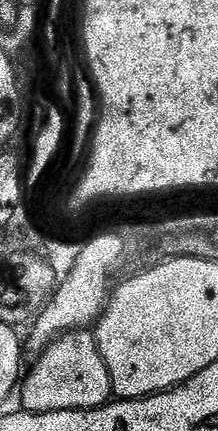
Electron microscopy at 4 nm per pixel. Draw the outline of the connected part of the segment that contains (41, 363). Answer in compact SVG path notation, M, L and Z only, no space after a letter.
M87 329L69 330L67 334L52 339L33 362L36 363L33 364L32 371L23 375L22 385L18 390L18 399L24 405L21 407L29 414L49 414L59 410L97 410L100 406L107 406L113 397L110 372L100 355L96 335Z

